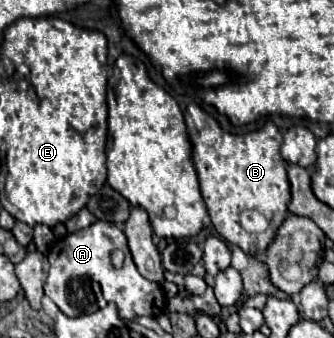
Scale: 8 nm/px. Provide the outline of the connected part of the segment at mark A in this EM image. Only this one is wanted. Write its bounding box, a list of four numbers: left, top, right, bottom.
[45,220,165,320]

